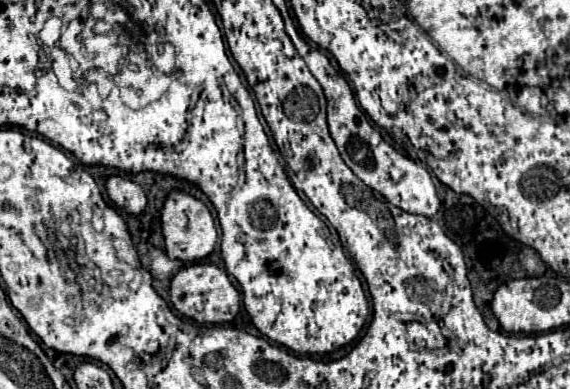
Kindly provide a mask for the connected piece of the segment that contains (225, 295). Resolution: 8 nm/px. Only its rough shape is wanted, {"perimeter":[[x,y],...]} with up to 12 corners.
{"perimeter":[[212,263],[180,269],[170,301],[198,323],[228,323],[240,293]]}

